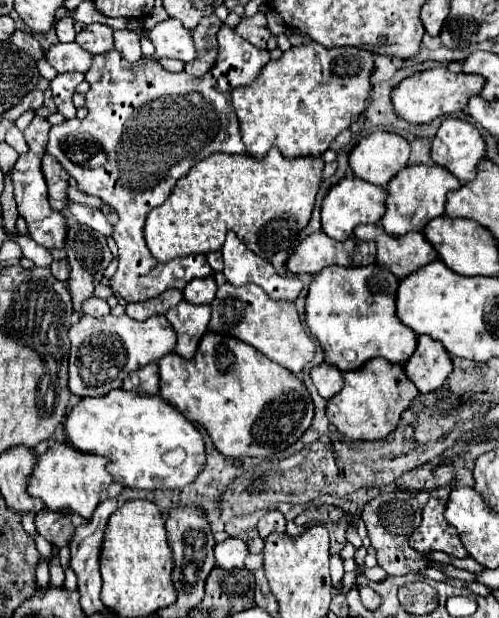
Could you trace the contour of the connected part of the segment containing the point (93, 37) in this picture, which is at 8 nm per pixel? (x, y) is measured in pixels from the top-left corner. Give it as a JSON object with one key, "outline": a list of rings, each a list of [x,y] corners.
{"outline":[[[92,23],[76,35],[76,43],[94,55],[106,53],[112,49],[112,29],[102,23]]]}

